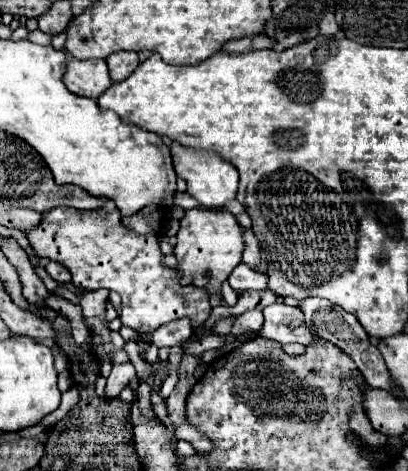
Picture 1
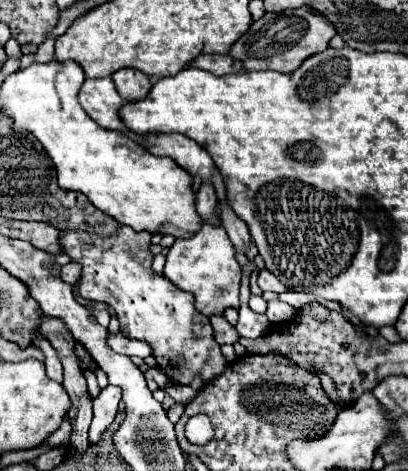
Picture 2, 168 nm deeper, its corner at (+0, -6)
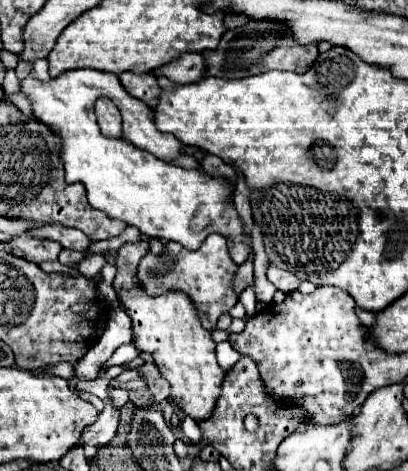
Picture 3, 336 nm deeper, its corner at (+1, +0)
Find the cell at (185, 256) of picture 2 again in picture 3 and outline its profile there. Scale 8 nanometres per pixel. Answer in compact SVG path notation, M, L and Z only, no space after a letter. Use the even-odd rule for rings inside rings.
M209 234L199 246L199 250L187 250L177 242L165 242L163 252L157 260L153 260L153 254L149 252L139 262L137 276L151 294L161 294L165 290L181 290L189 294L189 298L197 306L197 314L203 328L215 330L217 318L237 304L237 294L233 290L233 278L237 270L239 266L229 256L227 240L221 234Z

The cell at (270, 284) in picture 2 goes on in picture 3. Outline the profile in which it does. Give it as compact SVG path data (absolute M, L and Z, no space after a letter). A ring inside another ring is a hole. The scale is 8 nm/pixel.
M269 264L269 268L267 268L267 280L273 282L277 286L277 290L283 290L283 292L291 292L291 290L295 290L299 286L297 276L293 276L293 274L285 272L285 270L279 270L273 264Z

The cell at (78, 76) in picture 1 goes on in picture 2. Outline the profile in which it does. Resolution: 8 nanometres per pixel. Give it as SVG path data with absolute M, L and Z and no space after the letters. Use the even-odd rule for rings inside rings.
M98 78L98 80L86 80L80 90L80 104L88 112L88 116L106 130L118 130L128 134L128 128L124 126L120 118L120 108L124 106L124 100L118 96L118 90L114 88L112 78Z

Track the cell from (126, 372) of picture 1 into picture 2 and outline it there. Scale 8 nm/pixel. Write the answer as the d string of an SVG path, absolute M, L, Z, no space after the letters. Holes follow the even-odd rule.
M106 386L96 398L94 398L94 418L88 430L90 444L96 444L100 436L106 432L106 428L114 422L116 412L120 404L120 388Z

